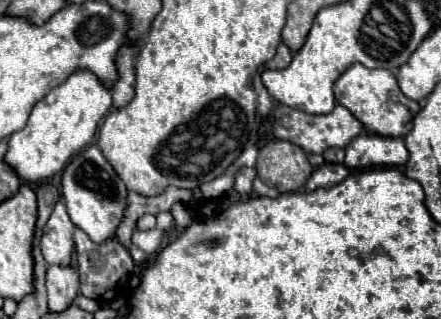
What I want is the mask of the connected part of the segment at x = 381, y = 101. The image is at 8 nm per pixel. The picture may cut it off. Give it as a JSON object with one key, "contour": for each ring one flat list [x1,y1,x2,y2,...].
{"contour":[[353,64,337,78,337,82,333,84,333,92,335,100,345,106,365,126,367,132,385,138,405,138,407,132,411,132,413,118,419,112,419,104,403,96,395,76,383,68,369,70,363,64]]}

